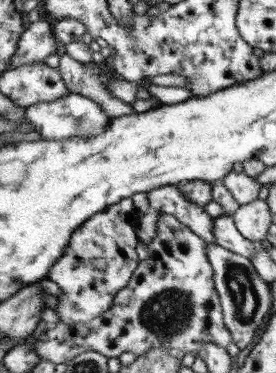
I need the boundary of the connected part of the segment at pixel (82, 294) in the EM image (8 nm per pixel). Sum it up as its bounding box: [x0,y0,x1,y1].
[46,198,141,325]

